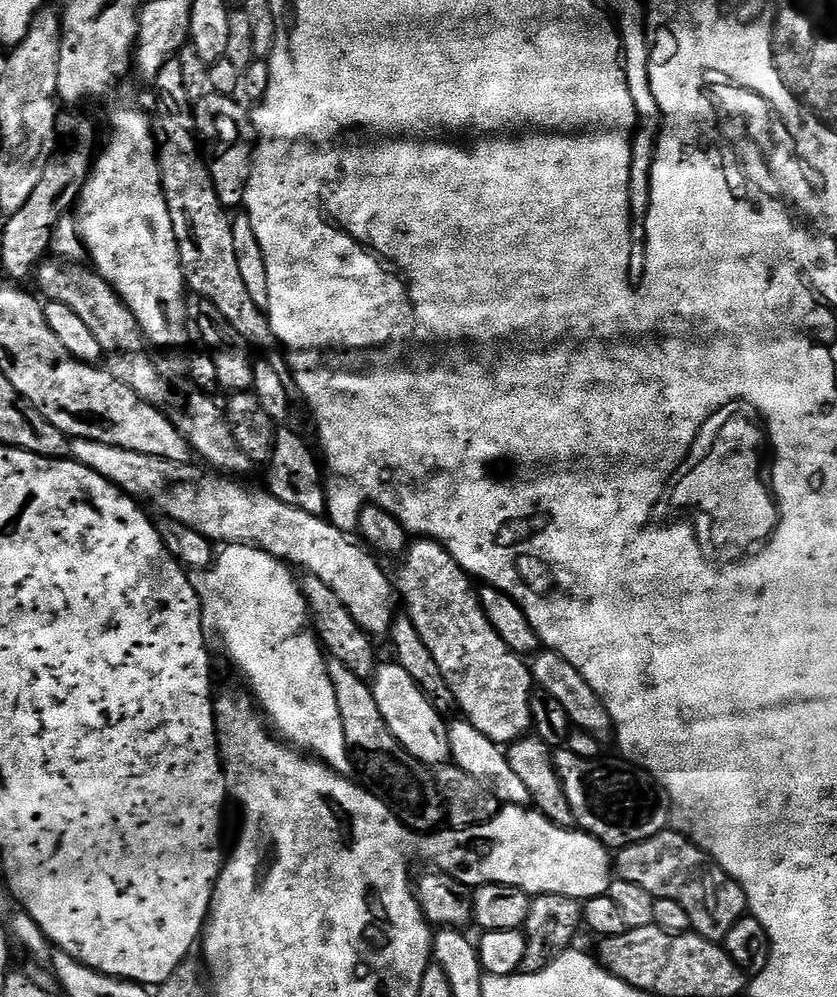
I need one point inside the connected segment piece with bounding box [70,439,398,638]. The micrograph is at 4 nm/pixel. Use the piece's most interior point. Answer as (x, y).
(215, 504)

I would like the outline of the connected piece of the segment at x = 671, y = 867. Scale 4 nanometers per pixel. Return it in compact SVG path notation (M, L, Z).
M665 830L619 849L614 856L614 872L619 879L642 886L657 900L678 902L690 918L690 929L702 938L723 942L726 934L749 911L744 888L733 880L705 849L692 843L683 831Z

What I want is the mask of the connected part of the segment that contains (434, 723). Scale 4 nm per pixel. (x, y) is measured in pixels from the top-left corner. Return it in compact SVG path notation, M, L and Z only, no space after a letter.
M395 662L381 663L376 669L376 675L371 681L374 702L378 702L378 710L382 710L382 718L386 718L386 726L398 738L405 753L413 756L425 766L439 766L449 763L452 751L448 737L448 724L434 706L422 694L418 682L402 670L402 666Z

